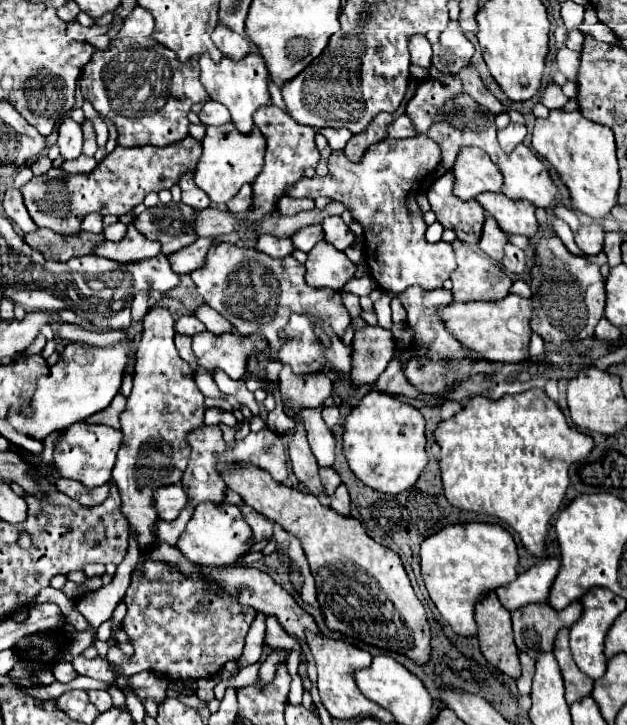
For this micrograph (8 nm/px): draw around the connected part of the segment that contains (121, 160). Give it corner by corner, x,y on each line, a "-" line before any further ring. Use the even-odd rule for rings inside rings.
186,136
172,146
116,146
88,174
70,174
62,168
50,168
46,174
34,176
30,182
26,182
20,192
38,228
50,228
60,234
76,234
80,232
80,222
86,214
100,212
102,216
122,216
138,206
146,198
146,194
160,192
162,188
170,188
172,184
176,184
182,172
196,168
196,162
200,160
200,150
200,142
192,136

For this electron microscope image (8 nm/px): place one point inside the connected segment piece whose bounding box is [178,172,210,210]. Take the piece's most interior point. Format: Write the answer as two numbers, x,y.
192,195

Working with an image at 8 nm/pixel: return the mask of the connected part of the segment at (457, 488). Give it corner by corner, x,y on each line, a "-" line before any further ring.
532,388
514,396
502,396
498,400
476,394
460,414
440,422
434,436
442,448
440,470
448,502
474,514
500,518
518,532
522,544
530,554
542,556
548,522
560,510
570,484
569,468
572,464
586,461
586,456
594,446
592,438
584,432
578,432
576,428
570,428
562,410
540,388

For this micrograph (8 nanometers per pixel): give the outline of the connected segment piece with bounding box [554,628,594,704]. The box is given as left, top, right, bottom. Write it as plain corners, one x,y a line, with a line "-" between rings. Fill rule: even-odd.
562,628
558,632
554,656
556,656
560,670
562,670
562,678
564,678
564,686
566,686
566,702
574,704
574,702
580,702
582,698
590,696
594,680
588,678
586,674
582,674
572,660
570,646
568,646
568,628

